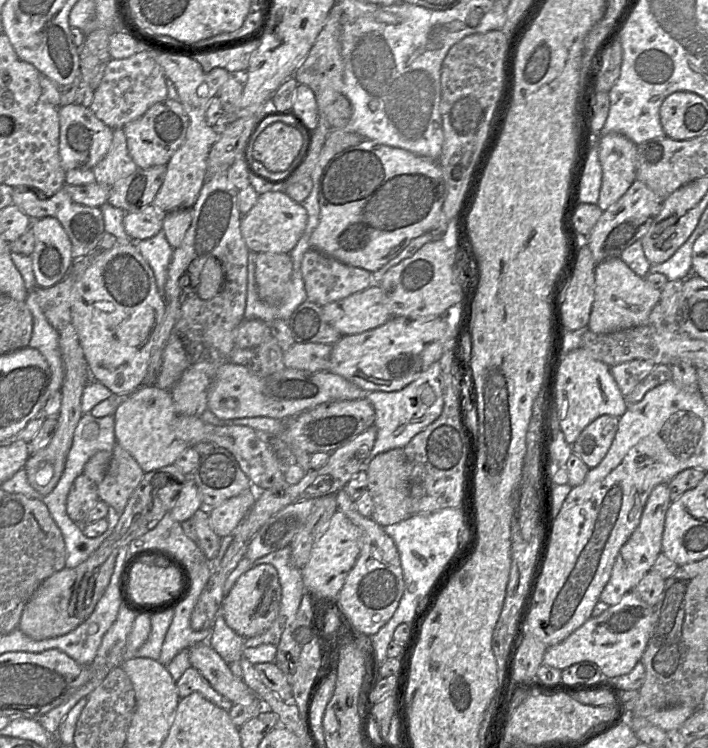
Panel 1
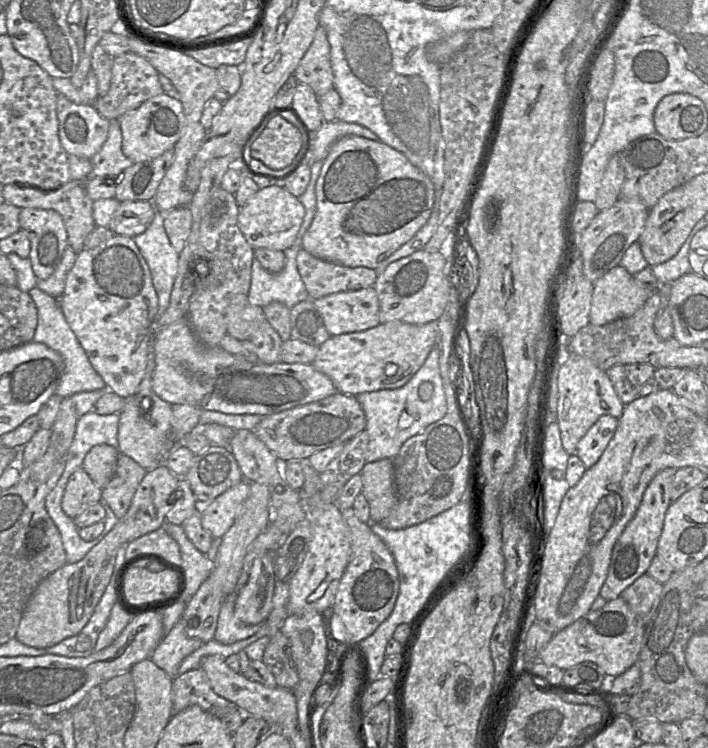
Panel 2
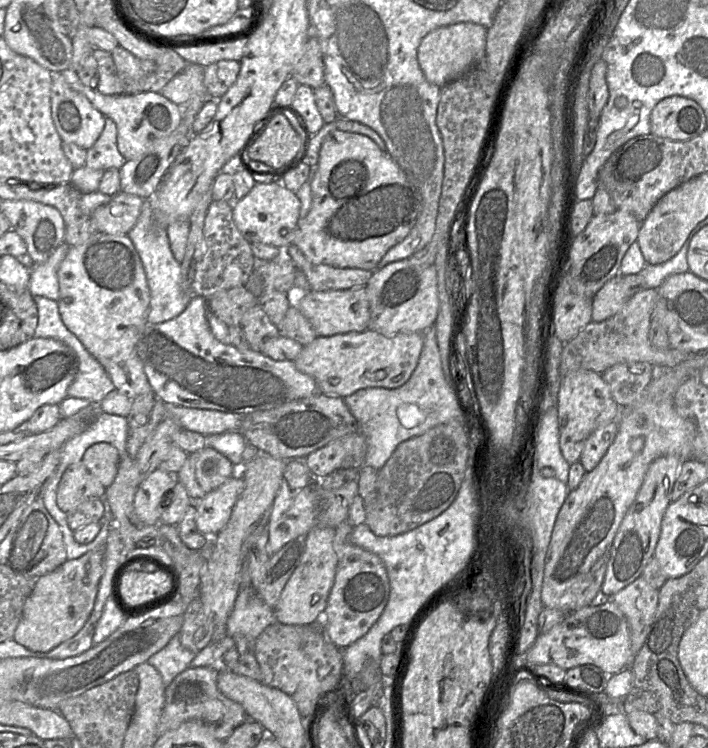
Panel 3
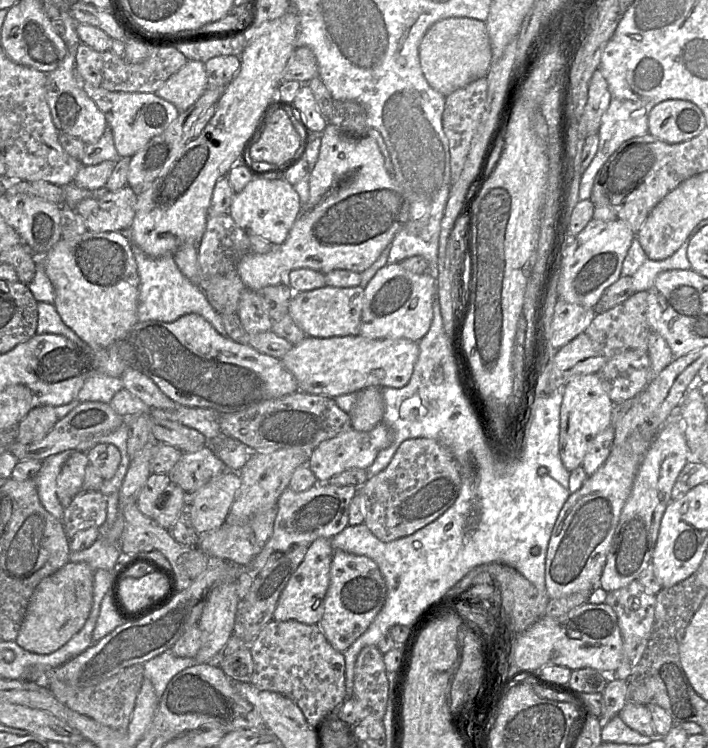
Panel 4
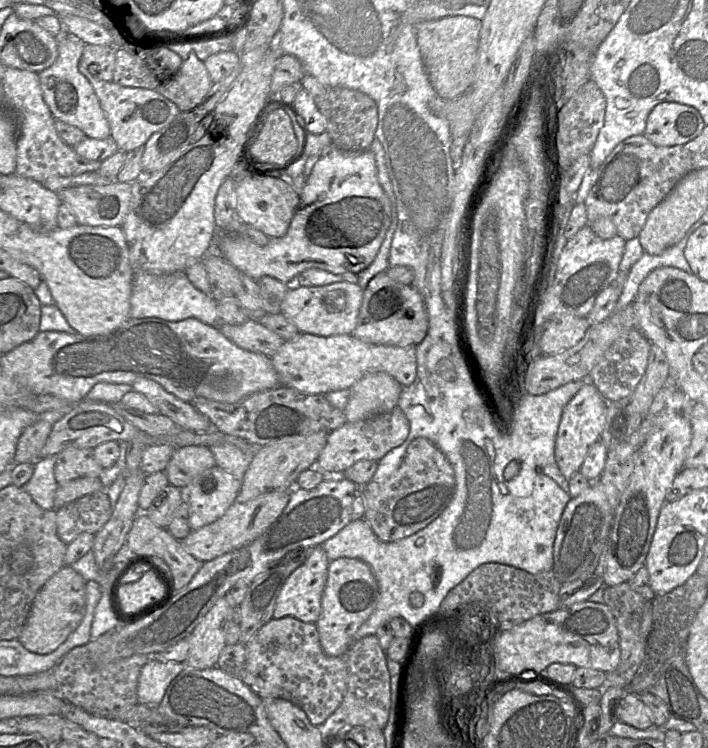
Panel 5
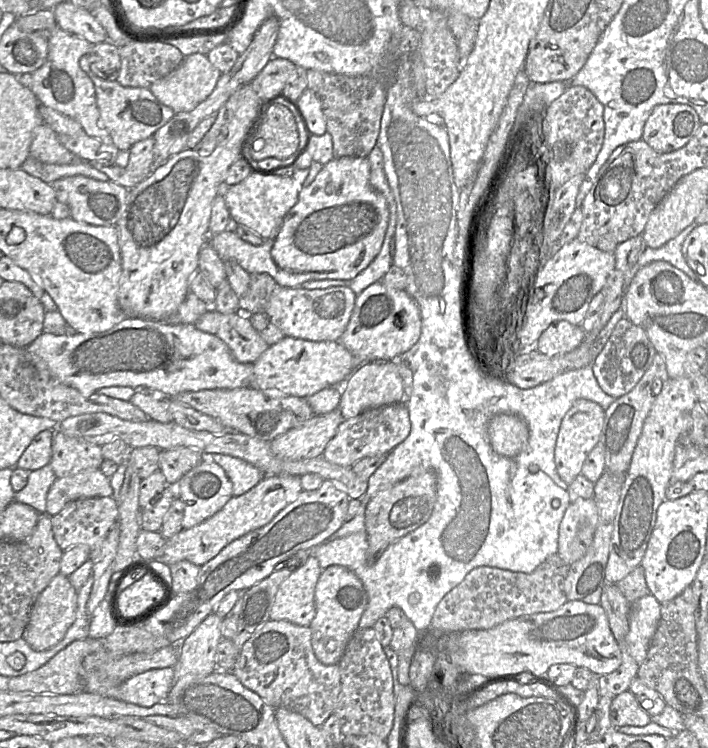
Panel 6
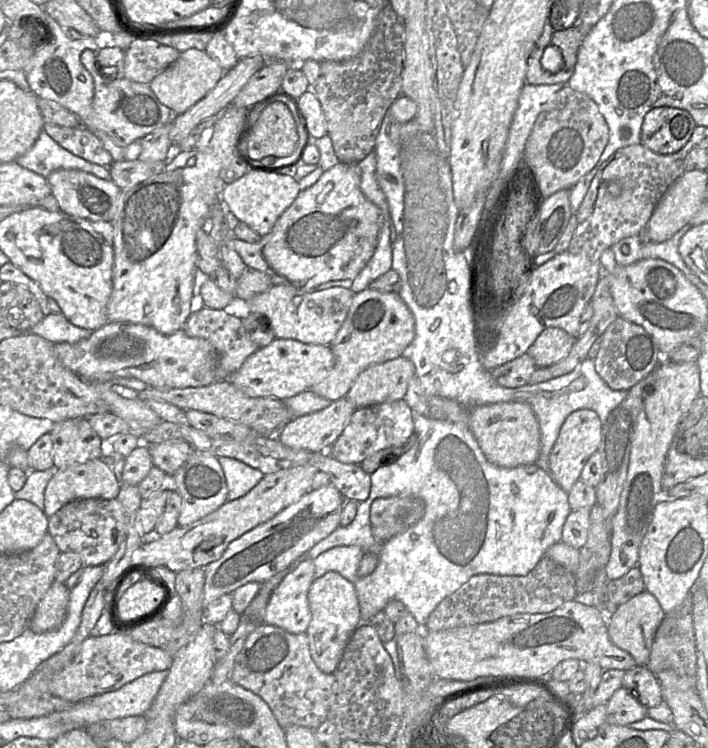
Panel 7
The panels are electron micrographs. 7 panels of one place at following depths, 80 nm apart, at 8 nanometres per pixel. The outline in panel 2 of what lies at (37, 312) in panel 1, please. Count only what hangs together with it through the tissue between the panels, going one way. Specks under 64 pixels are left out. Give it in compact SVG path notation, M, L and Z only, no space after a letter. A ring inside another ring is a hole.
M37 286L28 291L28 293L33 299L38 312L37 327L32 341L45 344L58 352L64 361L64 372L61 381L55 390L55 395L65 398L80 392L106 389L104 380L92 367L86 352L67 324L59 300L46 294Z

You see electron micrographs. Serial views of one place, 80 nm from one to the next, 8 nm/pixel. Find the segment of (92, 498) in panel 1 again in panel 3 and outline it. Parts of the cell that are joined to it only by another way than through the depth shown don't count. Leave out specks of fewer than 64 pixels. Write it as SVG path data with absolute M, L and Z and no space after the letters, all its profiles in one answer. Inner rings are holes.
M80 461L71 464L63 473L57 490L57 505L67 513L89 498L101 498L105 490Z

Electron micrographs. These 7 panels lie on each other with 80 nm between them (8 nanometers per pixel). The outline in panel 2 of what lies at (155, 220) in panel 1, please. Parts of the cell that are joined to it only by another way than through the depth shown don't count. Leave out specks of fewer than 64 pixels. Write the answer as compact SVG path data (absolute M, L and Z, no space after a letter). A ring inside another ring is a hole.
M123 201L114 212L108 228L114 235L135 237L142 234L155 216L151 201Z

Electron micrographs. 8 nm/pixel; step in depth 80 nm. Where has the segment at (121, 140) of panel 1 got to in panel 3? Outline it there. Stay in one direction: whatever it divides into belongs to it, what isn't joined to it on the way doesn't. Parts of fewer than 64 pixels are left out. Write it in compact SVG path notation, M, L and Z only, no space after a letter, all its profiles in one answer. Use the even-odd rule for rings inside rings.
M106 118L103 132L86 155L86 166L91 169L120 169L126 163L117 148L117 127L112 119Z

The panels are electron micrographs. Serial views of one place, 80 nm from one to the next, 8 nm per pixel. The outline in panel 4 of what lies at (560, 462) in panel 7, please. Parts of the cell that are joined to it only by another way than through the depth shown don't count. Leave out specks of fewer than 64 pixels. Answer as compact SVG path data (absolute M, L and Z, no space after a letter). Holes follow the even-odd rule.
M597 374L577 376L563 387L560 408L559 454L565 468L571 472L582 466L594 438L612 423L614 403Z

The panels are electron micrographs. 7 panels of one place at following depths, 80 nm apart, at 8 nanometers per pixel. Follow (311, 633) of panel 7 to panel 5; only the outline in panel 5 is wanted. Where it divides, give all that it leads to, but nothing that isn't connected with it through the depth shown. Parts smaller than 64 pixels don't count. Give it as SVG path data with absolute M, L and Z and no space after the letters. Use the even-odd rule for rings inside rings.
M338 558L329 562L327 579L321 598L321 613L315 625L323 652L331 657L344 657L352 637L374 611L378 585L370 567L354 558Z

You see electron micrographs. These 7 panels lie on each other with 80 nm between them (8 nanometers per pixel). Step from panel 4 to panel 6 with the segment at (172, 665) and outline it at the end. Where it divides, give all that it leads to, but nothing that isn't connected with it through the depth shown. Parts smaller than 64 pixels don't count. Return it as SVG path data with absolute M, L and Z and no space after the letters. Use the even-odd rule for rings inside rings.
M174 667L148 670L112 689L111 697L142 707L152 707L166 701L174 678Z

